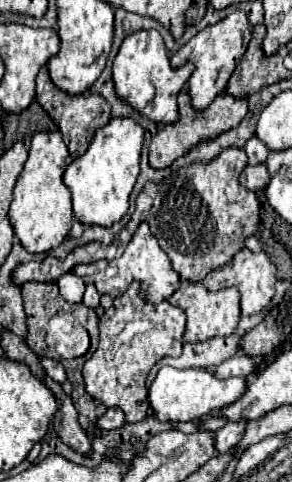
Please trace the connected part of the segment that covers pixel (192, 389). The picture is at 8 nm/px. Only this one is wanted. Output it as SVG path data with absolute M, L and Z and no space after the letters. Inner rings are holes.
M161 367L151 389L149 389L149 403L161 421L195 421L203 415L209 415L215 409L227 407L235 403L247 389L245 377L229 377L217 379L213 371L203 367L193 369L175 369L175 367Z

